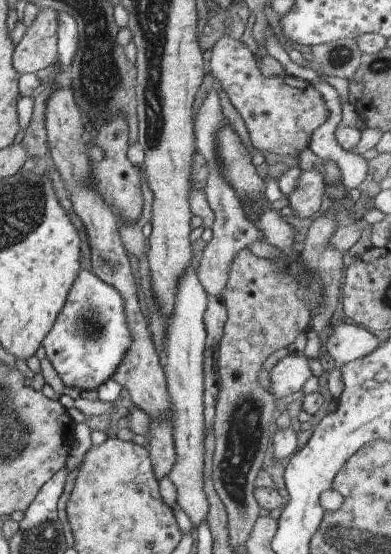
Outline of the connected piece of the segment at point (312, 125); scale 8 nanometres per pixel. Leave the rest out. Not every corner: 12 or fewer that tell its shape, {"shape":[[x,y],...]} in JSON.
{"shape":[[228,33],[208,65],[260,152],[296,157],[329,116]]}

